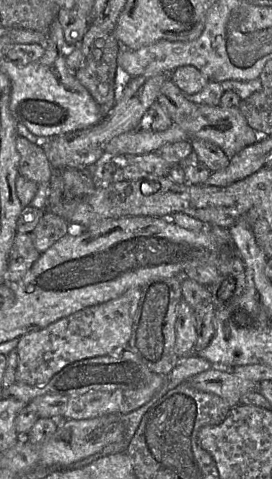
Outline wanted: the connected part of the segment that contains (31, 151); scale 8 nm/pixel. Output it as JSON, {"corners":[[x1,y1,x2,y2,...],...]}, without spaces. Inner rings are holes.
{"corners":[[18,135,16,149,20,155,19,175,37,184,50,182,52,168,41,146]]}

